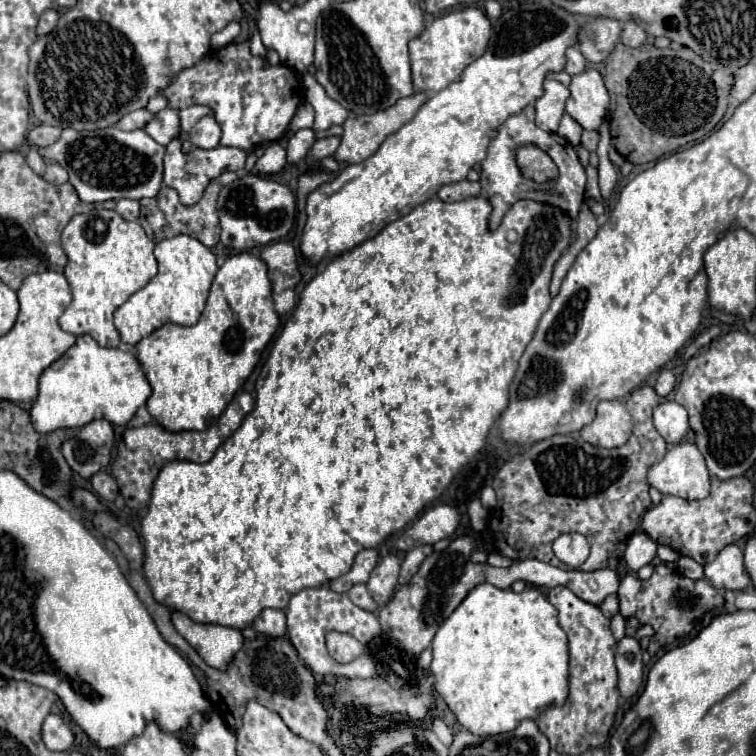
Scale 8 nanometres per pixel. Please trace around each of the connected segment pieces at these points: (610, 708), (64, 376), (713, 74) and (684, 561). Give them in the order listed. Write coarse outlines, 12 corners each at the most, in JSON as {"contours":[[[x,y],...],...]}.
{"contours":[[[549,591],[569,637],[569,697],[539,731],[557,753],[603,747],[617,713],[609,619]],[[79,335],[39,377],[39,433],[125,425],[151,385],[135,353]],[[617,43],[611,143],[645,165],[705,139],[733,73]],[[681,555],[677,567],[689,579],[701,579],[703,567]]]}

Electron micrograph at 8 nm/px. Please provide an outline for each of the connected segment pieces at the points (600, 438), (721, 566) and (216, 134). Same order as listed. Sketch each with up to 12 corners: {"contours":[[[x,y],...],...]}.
{"contours":[[[601,401],[581,439],[621,447],[631,437],[631,415],[621,401]],[[737,545],[705,565],[717,589],[745,589],[749,575]],[[205,115],[191,129],[191,143],[199,149],[219,145],[221,127]]]}

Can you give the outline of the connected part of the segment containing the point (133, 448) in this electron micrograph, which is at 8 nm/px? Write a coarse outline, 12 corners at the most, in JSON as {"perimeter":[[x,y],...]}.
{"perimeter":[[239,391],[205,431],[157,423],[123,433],[111,473],[125,503],[145,509],[169,461],[207,463],[253,409]]}

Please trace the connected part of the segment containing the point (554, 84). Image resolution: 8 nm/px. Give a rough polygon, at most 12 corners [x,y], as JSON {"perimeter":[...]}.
{"perimeter":[[545,81],[535,101],[535,123],[557,131],[565,113],[569,89],[559,81]]}

